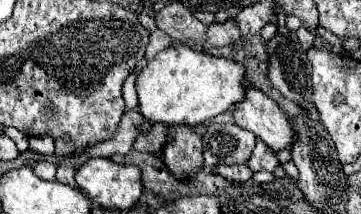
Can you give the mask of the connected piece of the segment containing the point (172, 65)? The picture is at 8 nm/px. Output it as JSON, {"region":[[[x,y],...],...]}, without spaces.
{"region":[[[176,45],[160,51],[142,69],[136,81],[138,105],[142,115],[150,123],[164,125],[190,125],[212,121],[216,115],[232,109],[244,99],[248,87],[246,67],[222,55],[210,55],[204,51],[190,49],[186,45]]]}

